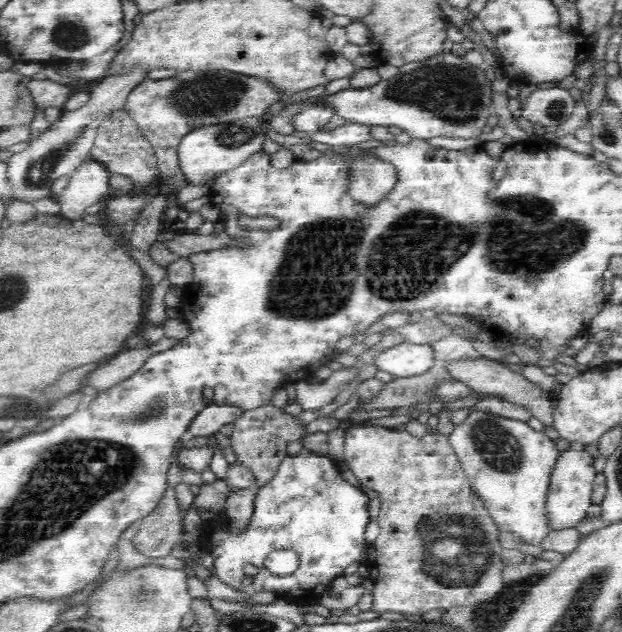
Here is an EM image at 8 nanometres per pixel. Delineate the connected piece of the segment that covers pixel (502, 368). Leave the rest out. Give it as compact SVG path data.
M486 357L447 360L441 362L449 376L470 391L483 396L497 396L510 399L510 402L525 403L533 410L534 416L542 421L547 430L553 429L553 395L546 395L540 389L530 385L522 373L511 371L504 361L493 361Z

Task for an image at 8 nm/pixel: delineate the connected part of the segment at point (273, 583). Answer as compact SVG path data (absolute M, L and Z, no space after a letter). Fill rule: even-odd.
M303 446L295 455L287 454L278 465L276 474L266 484L257 487L253 513L245 524L246 530L234 530L225 512L215 513L213 518L203 522L202 530L196 539L197 548L207 551L212 556L214 578L240 594L254 596L262 592L274 592L283 598L295 593L308 594L318 584L327 585L334 577L342 575L348 566L356 562L362 565L366 560L368 501L369 498L364 492L341 477L339 464L332 462L328 456L319 455ZM276 550L291 550L297 554L298 566L288 576L274 575L266 567L266 558ZM246 564L257 566L258 574L251 578L246 575Z

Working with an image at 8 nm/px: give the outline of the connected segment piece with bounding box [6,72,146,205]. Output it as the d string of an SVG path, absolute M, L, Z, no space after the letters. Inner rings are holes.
M128 73L107 76L92 83L88 91L90 101L80 110L63 110L59 121L38 138L28 143L22 152L13 154L7 162L6 180L9 198L12 202L36 204L46 198L54 198L53 182L61 176L72 174L84 161L90 159L90 151L95 139L97 126L111 111L122 109L127 94L139 82L146 80L146 73Z

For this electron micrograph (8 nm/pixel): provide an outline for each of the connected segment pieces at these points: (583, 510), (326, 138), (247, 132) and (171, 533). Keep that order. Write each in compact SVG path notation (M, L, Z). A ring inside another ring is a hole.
M579 447L561 452L552 471L544 503L546 526L550 533L576 529L584 522L588 508L592 506L593 484L596 476L592 461L590 455Z
M347 122L333 129L321 128L307 134L311 142L326 146L349 146L371 138L369 127L355 122Z
M261 117L235 118L230 122L200 125L187 132L177 146L178 168L187 184L190 186L204 186L220 174L242 165L251 154L263 151L262 144L266 139L266 134L263 132L260 123L264 120L265 118Z
M166 487L162 498L150 514L138 522L138 532L132 546L144 558L159 559L172 552L174 544L181 543L182 508L175 501L176 488Z

